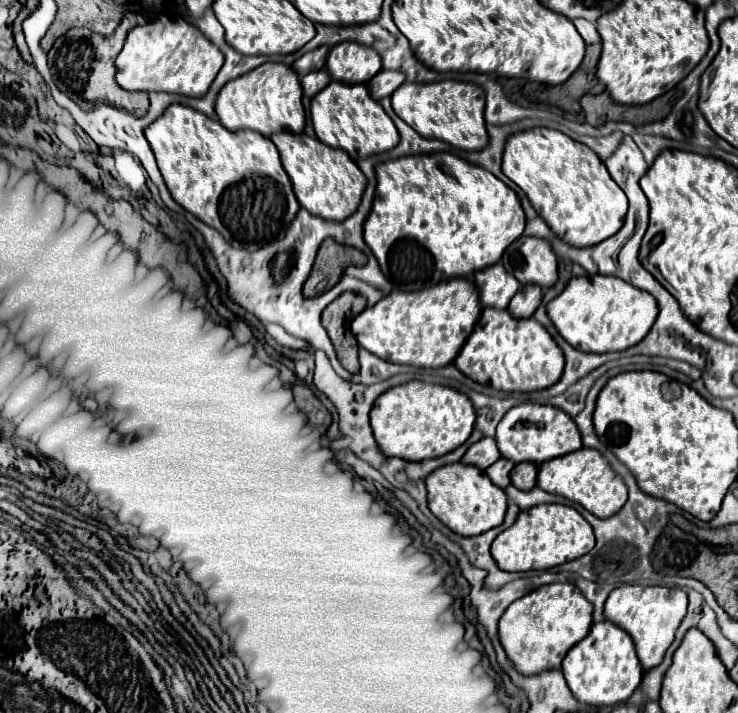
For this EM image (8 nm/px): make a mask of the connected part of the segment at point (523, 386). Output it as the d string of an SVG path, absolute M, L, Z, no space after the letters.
M484 308L478 324L474 326L470 338L466 340L460 354L456 356L454 364L462 374L472 378L474 382L490 384L496 390L502 390L502 392L534 392L534 390L544 390L544 388L558 382L558 378L562 376L562 368L564 368L564 354L558 348L558 344L552 340L552 336L544 330L544 326L540 326L536 320L532 320L532 318L518 320L518 318L512 318L506 310Z

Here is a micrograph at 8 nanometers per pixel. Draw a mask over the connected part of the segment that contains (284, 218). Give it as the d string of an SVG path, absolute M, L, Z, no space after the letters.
M170 104L146 130L172 198L216 228L234 248L258 250L284 236L300 204L270 138L252 130L226 130L218 120L182 104Z

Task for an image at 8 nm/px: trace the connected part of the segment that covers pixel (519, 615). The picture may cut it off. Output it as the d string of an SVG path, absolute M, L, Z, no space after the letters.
M570 582L546 584L524 598L512 602L500 618L500 642L522 674L538 674L544 670L560 668L566 652L584 640L592 626L592 604Z

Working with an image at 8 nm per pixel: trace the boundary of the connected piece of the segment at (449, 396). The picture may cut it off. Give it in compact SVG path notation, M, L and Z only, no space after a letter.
M406 382L378 396L370 412L370 424L380 450L386 456L404 460L426 460L452 452L472 434L476 412L468 396L446 386L426 382Z

